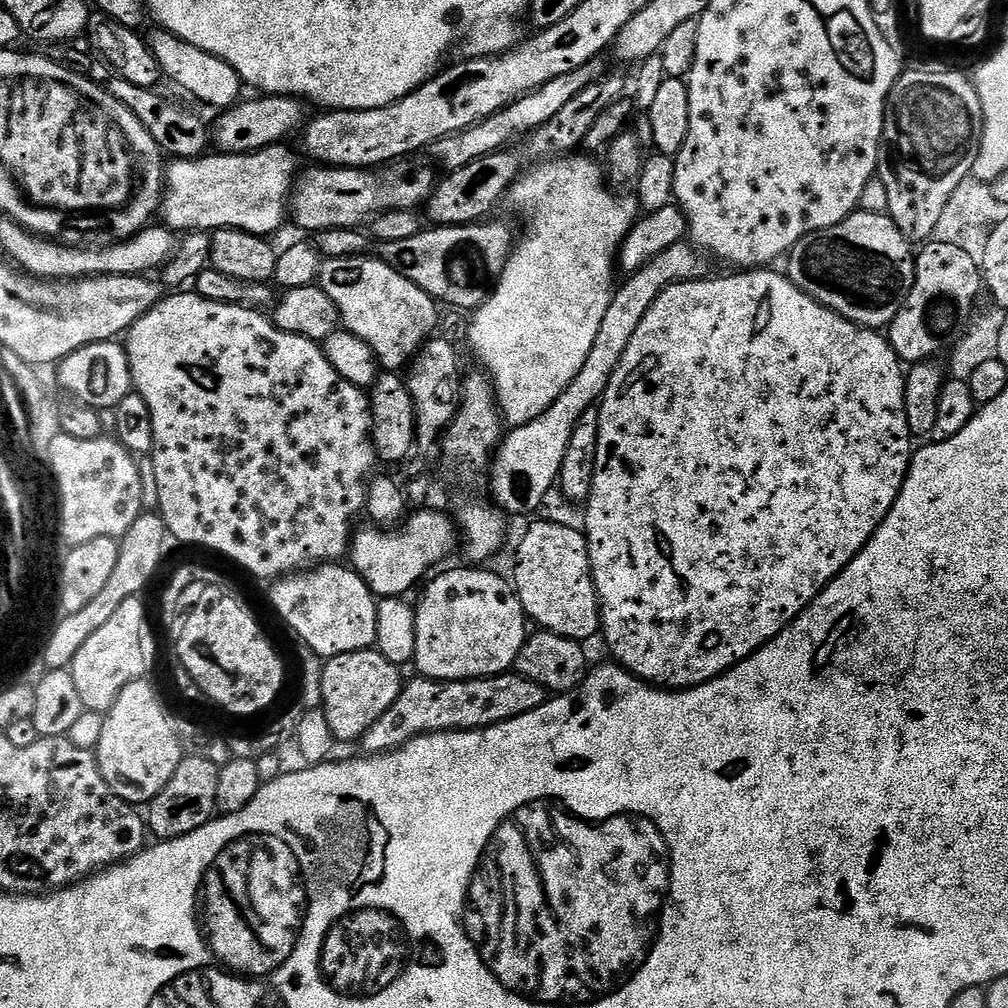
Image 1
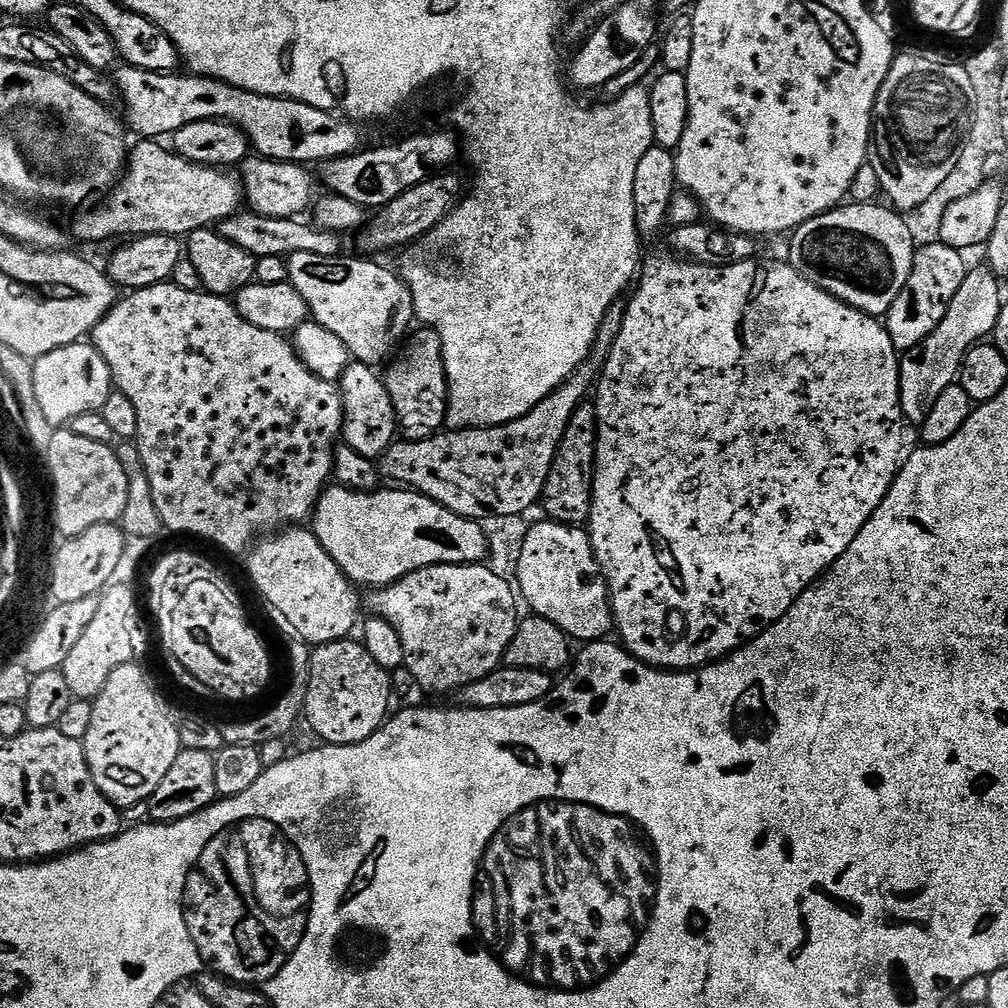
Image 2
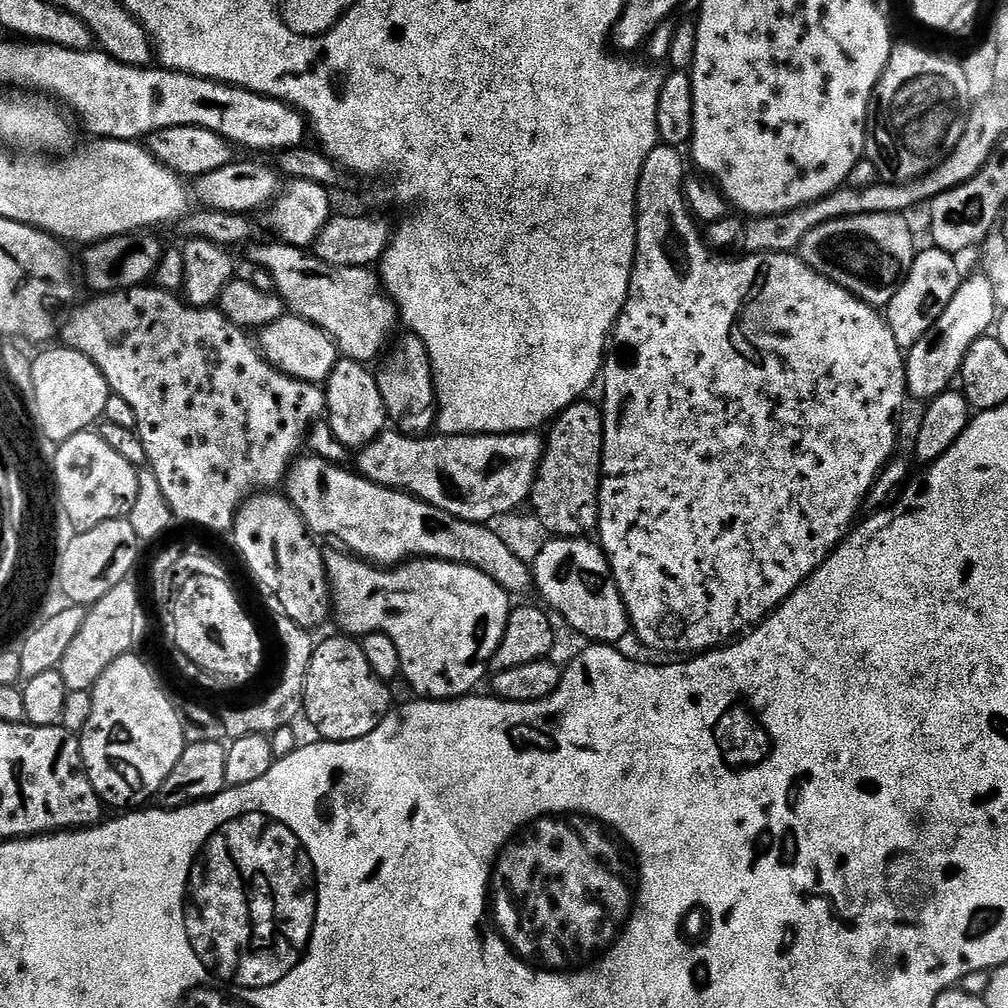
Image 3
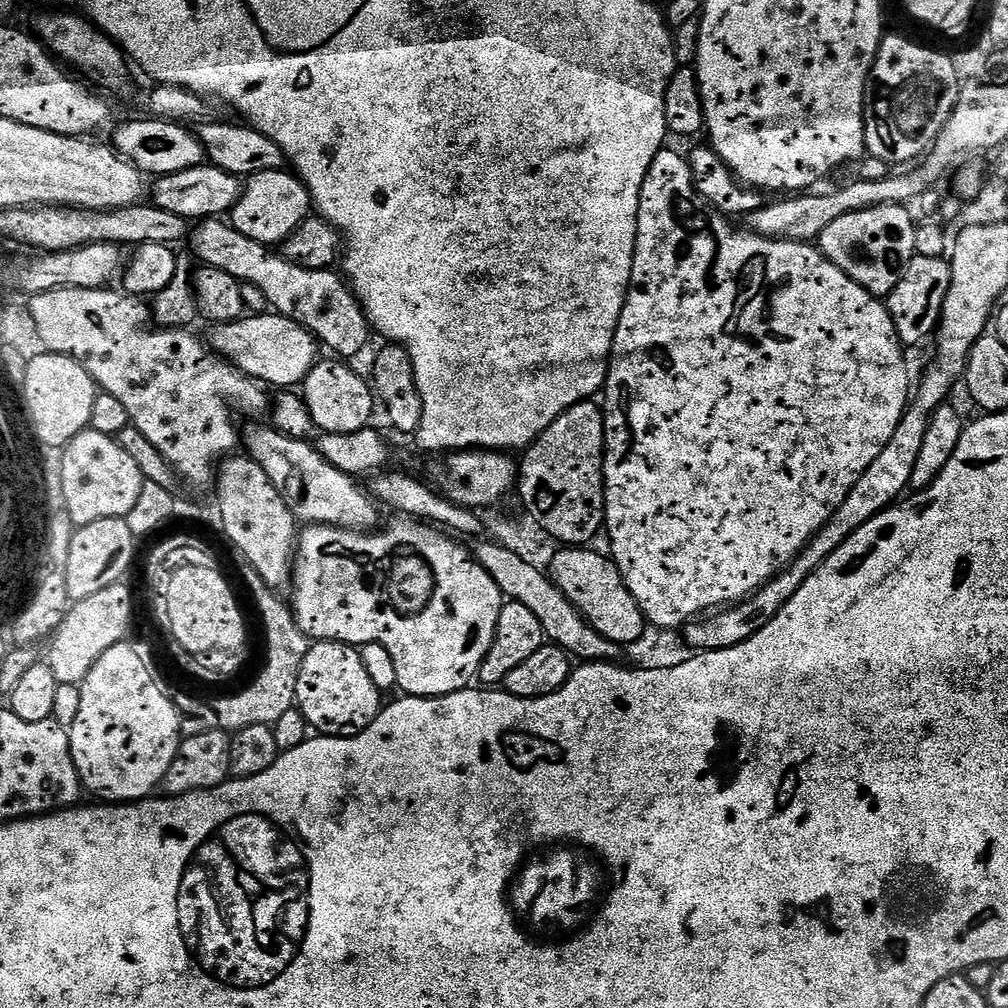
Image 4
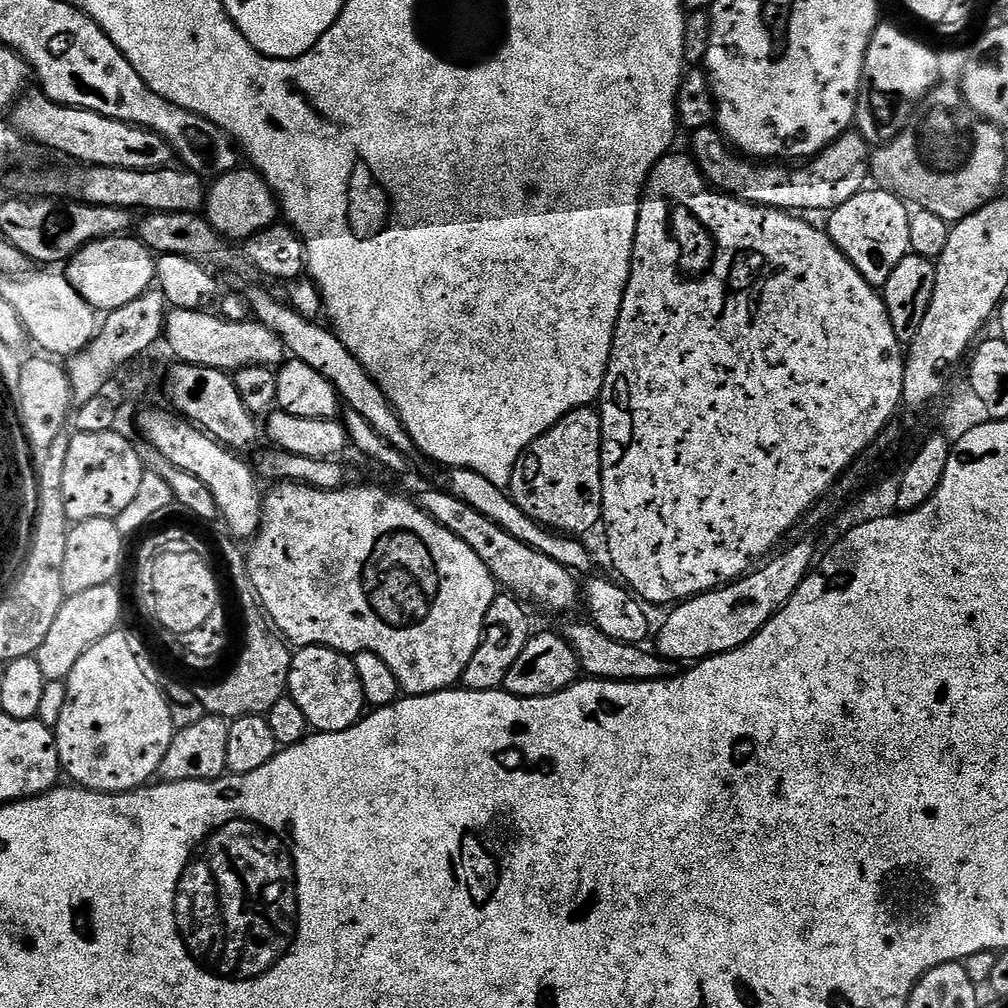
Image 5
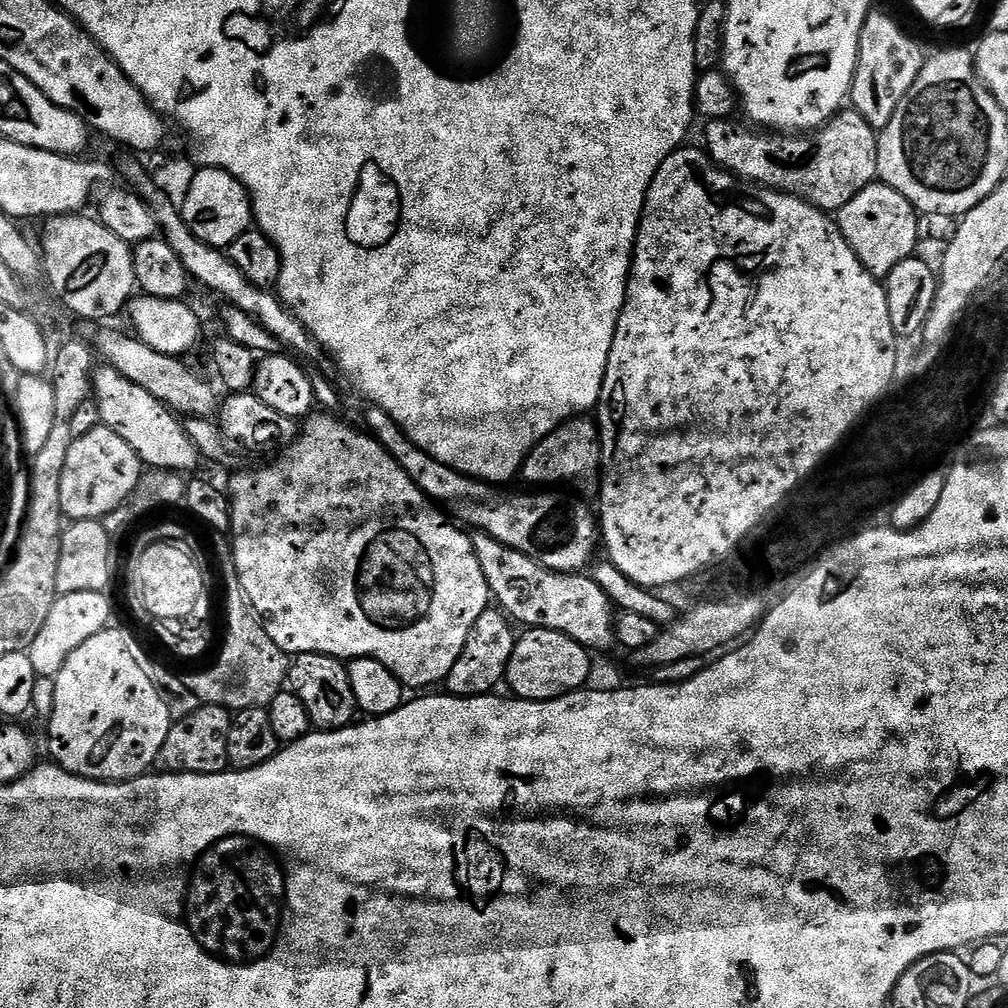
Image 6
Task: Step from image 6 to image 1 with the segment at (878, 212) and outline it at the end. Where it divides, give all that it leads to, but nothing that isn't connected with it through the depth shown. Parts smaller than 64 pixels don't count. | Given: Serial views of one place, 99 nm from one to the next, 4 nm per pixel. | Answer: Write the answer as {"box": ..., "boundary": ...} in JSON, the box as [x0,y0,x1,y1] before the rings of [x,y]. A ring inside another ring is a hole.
{"box":[786,211,916,329],"boundary":[[[854,211],[842,222],[806,234],[786,257],[786,275],[810,298],[862,328],[887,329],[916,277],[914,248],[887,214]]]}

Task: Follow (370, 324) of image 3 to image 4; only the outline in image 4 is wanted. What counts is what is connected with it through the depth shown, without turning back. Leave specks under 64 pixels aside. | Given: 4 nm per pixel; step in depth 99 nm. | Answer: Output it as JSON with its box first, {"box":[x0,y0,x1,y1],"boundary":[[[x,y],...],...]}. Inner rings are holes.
{"box":[191,218,370,358],"boundary":[[[224,218],[199,221],[191,229],[191,240],[191,255],[197,261],[200,259],[201,265],[226,270],[226,274],[240,281],[241,285],[253,284],[264,295],[265,302],[272,307],[269,309],[275,315],[301,324],[323,347],[325,344],[332,351],[329,353],[340,358],[352,358],[348,356],[358,355],[367,346],[370,333],[368,319],[339,271],[326,268],[306,270],[302,266],[294,266],[294,262],[269,245],[254,242],[254,238],[246,238],[246,234],[238,234],[238,230],[234,230]]]}

